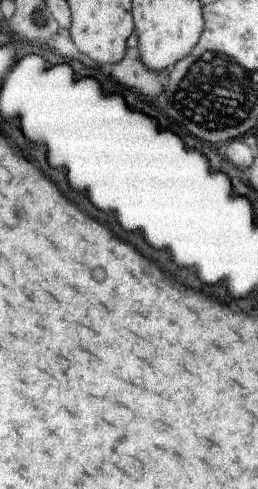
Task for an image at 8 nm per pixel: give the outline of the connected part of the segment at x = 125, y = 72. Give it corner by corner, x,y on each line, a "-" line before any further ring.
127,47
125,56
112,66
113,80
121,86
133,90
135,94
155,98
163,92
159,82
159,73
150,71
140,59
137,47

